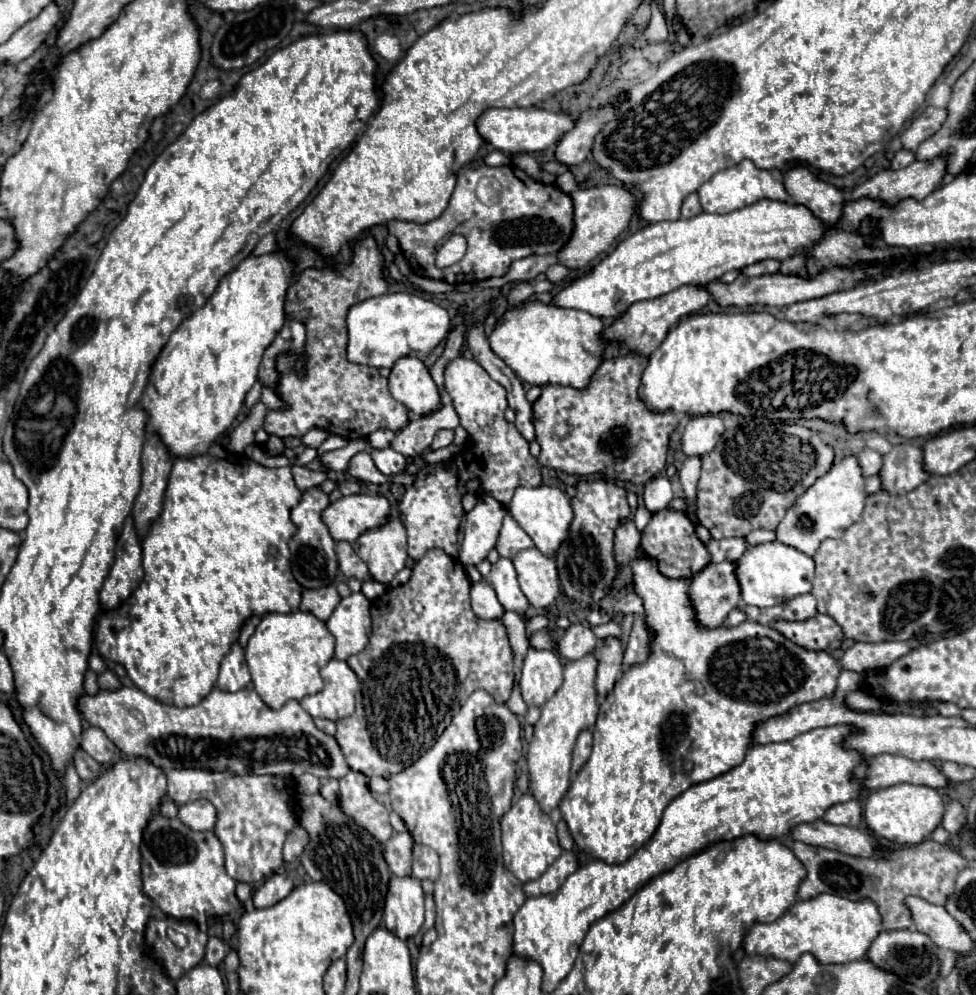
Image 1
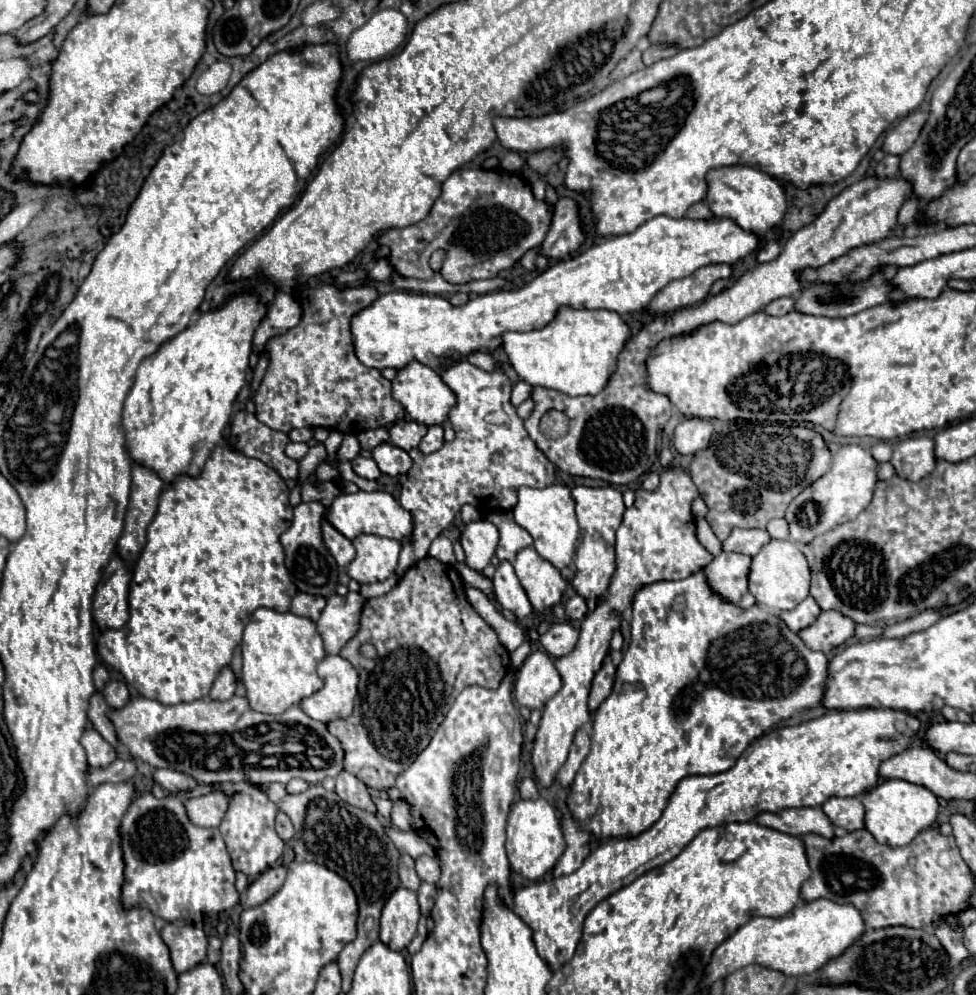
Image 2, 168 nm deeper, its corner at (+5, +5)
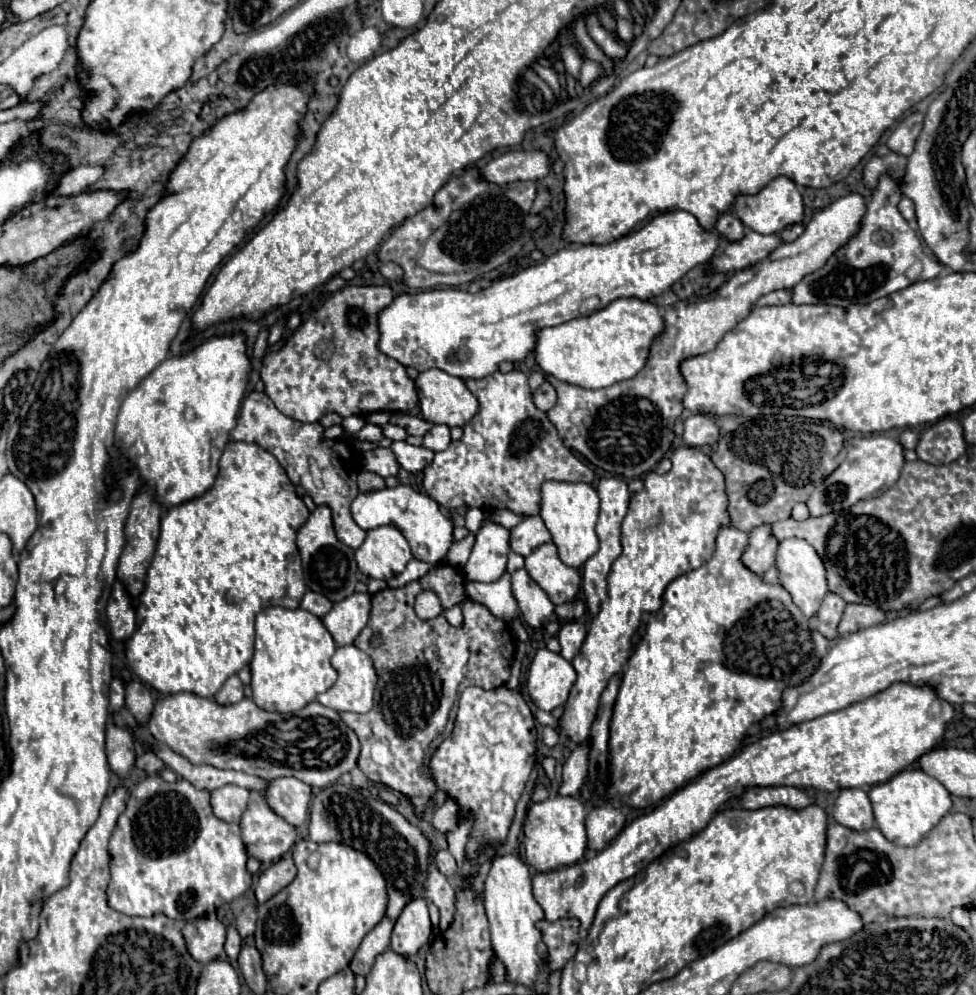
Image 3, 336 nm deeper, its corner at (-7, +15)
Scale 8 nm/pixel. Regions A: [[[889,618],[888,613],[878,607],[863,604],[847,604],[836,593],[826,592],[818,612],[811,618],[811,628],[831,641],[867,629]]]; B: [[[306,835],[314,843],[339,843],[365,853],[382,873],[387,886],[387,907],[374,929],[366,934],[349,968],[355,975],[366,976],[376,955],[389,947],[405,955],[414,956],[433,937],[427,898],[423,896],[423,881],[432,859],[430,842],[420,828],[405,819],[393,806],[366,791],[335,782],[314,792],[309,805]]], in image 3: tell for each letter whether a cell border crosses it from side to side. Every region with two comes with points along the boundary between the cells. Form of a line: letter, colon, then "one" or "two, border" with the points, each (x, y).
A: two, border (847, 604), (837, 623), (836, 632), (839, 637)
B: two, border (422, 896), (412, 898), (401, 909), (390, 933), (390, 946)

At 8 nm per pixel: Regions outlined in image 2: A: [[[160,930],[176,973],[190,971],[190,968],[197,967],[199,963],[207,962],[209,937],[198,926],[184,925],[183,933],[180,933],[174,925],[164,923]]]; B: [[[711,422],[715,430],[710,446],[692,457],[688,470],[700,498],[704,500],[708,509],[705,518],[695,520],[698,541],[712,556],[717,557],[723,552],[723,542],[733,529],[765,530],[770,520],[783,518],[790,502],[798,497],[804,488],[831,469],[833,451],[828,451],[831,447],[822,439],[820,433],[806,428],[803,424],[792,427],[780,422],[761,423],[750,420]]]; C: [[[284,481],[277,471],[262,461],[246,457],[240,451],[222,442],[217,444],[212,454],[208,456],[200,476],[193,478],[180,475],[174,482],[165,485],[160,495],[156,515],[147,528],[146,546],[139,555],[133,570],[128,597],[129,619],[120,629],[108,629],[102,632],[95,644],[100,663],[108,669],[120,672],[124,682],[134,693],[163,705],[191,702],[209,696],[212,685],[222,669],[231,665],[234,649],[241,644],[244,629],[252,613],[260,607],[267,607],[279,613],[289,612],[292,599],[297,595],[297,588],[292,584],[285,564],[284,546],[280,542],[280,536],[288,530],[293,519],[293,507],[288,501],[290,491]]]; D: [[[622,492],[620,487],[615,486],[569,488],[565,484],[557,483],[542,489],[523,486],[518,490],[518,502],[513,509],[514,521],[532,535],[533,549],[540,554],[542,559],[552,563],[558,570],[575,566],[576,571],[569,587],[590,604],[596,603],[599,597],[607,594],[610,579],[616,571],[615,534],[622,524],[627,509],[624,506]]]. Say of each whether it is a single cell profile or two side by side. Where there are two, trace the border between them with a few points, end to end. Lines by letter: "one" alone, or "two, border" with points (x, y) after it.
A: one
B: two, border (705, 517), (711, 530), (722, 542)
C: one
D: two, border (571, 488), (570, 494), (575, 503), (574, 510), (580, 529), (580, 540), (572, 565)

